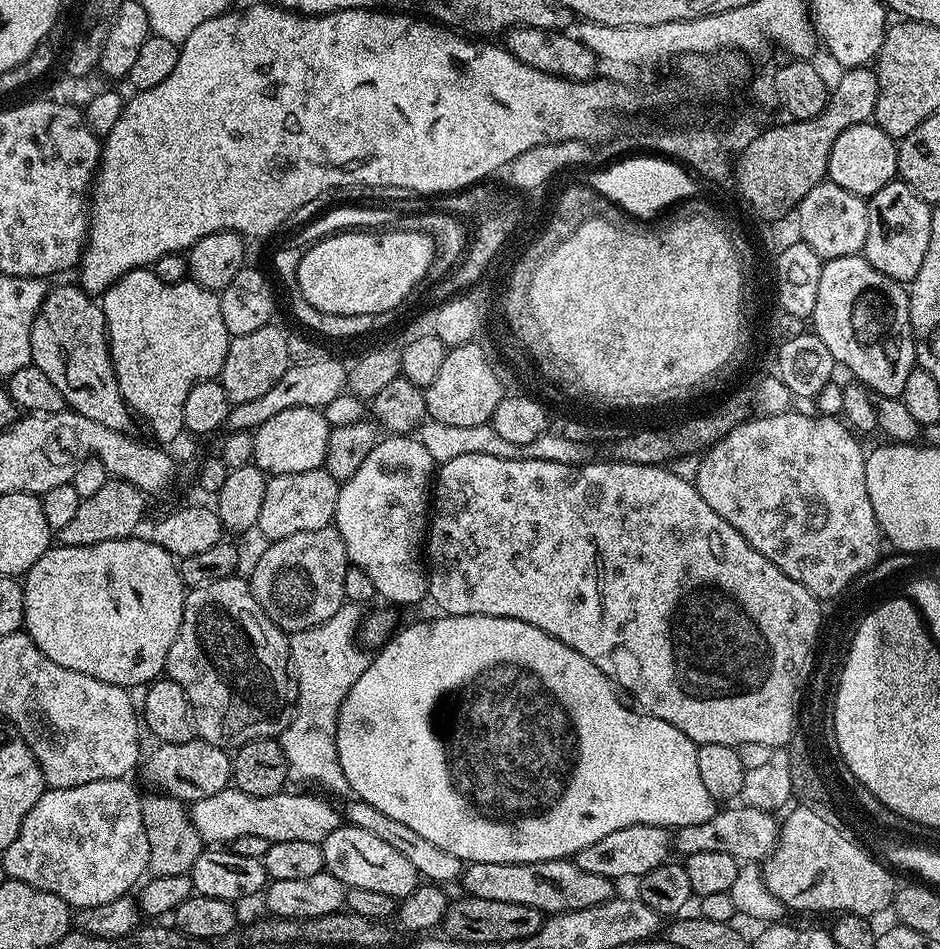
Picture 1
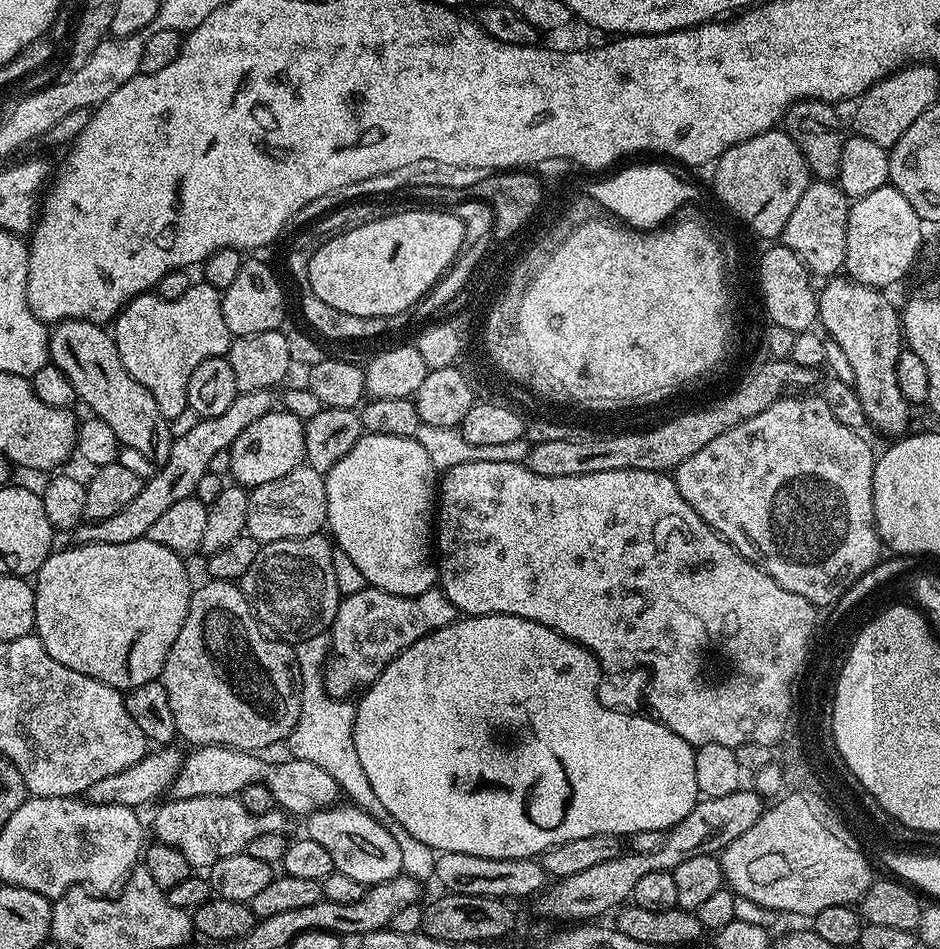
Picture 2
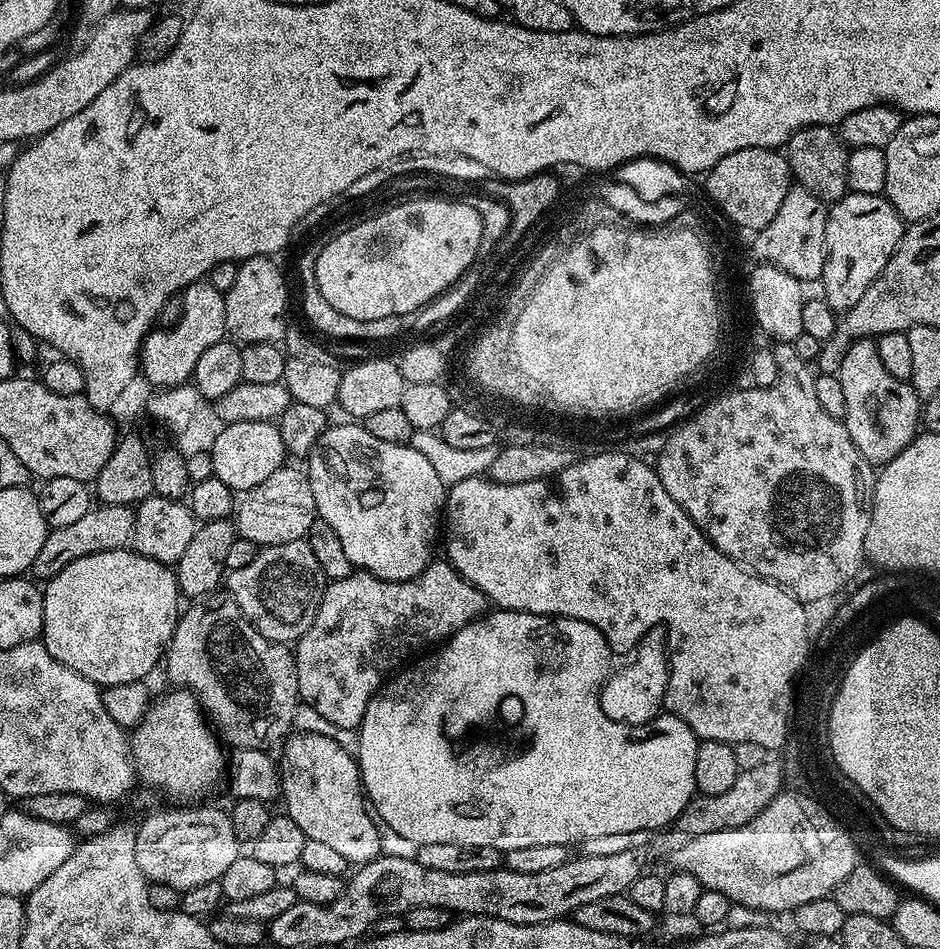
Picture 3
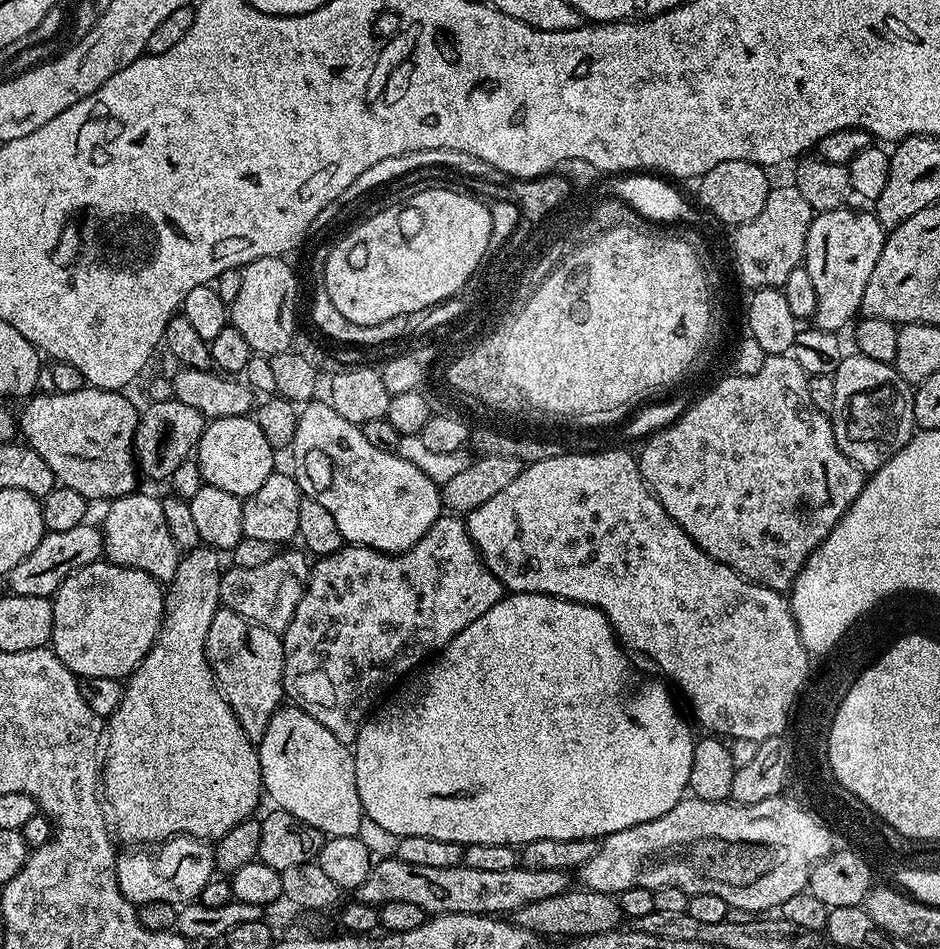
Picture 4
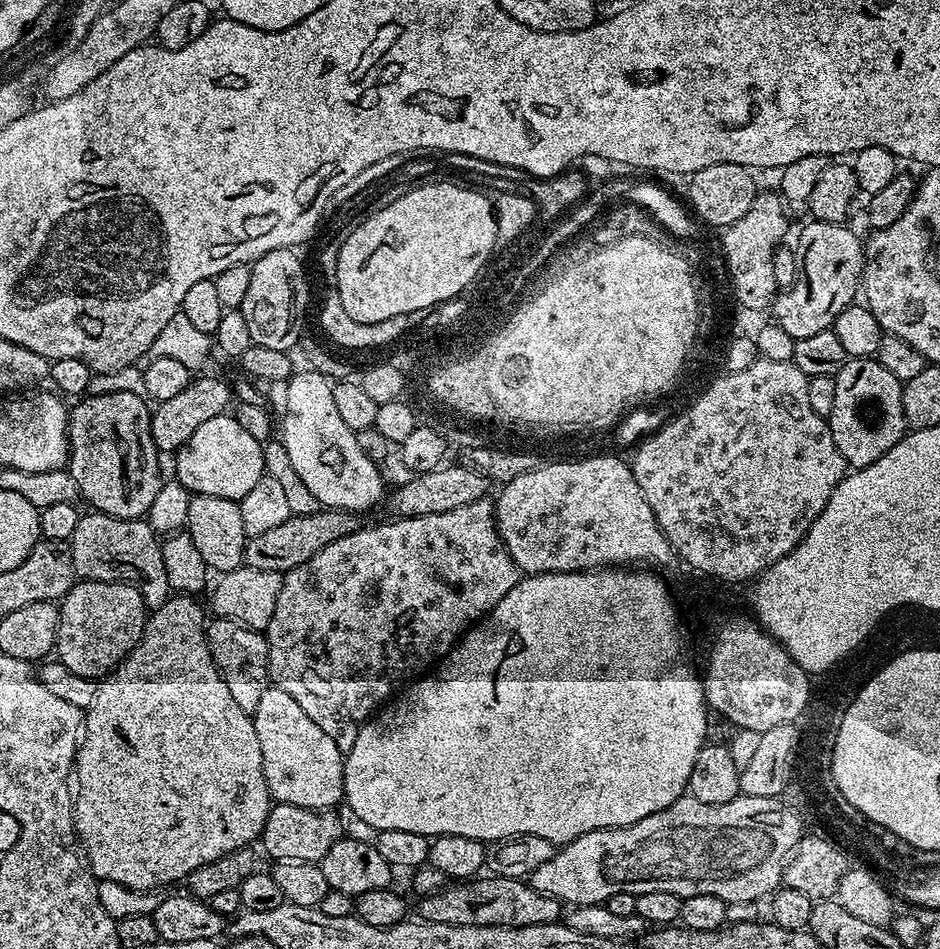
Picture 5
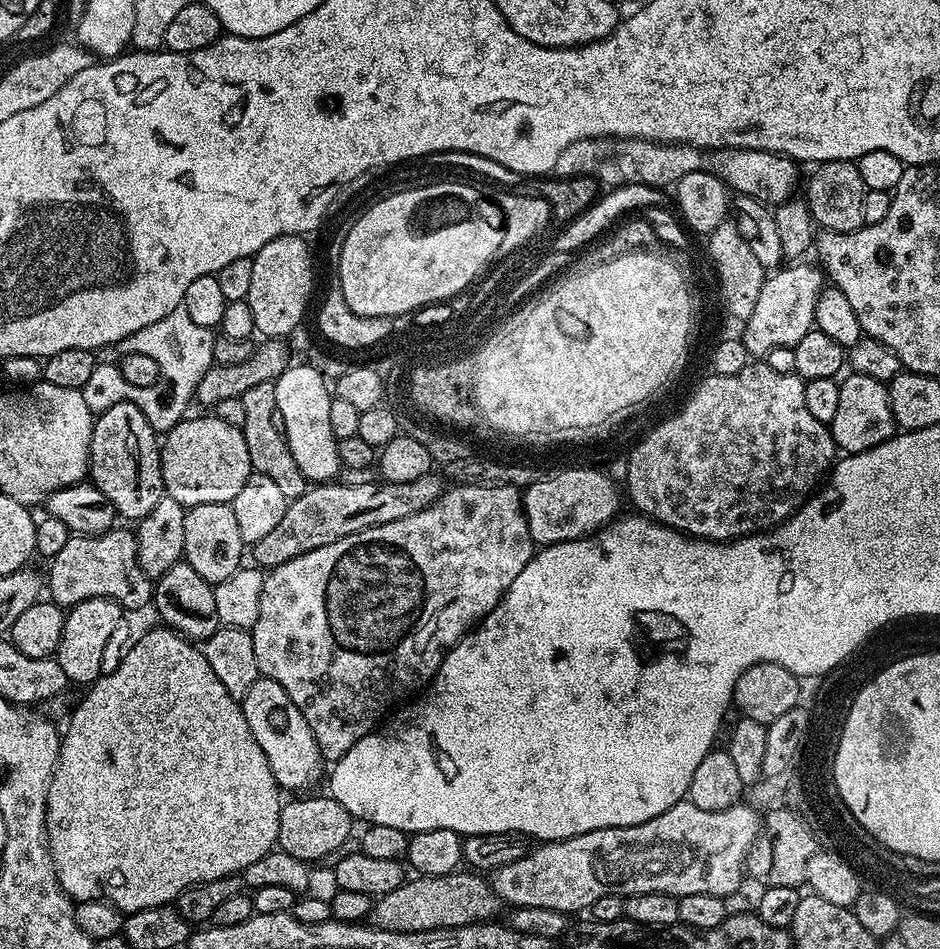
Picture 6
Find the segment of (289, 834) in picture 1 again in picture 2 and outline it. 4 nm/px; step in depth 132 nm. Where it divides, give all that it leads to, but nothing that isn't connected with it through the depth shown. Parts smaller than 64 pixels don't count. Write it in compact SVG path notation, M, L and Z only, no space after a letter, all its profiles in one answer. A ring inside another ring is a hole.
M235 796L169 799L167 803L159 805L161 808L152 820L155 839L166 846L174 846L174 850L178 850L182 858L186 858L186 862L190 862L196 870L211 869L222 858L230 858L230 854L245 851L248 844L258 838L258 834L289 831L290 817L287 812L273 810L266 814L250 814L250 810L246 810L246 806L242 806Z

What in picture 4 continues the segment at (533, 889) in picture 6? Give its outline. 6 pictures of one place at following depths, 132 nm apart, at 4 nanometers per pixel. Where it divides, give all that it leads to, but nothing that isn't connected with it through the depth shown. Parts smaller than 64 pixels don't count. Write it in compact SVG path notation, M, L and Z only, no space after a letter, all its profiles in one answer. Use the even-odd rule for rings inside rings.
M778 795L774 798L766 798L766 802L754 802L753 804L706 802L705 800L697 800L695 798L685 798L677 802L674 806L674 810L670 810L650 822L635 824L626 830L618 830L614 834L603 837L603 839L599 841L594 856L579 868L578 876L580 876L579 883L583 885L583 887L589 888L590 890L598 890L599 892L619 894L626 890L634 890L634 886L642 886L643 888L653 890L665 888L666 886L674 886L678 890L682 890L686 893L688 897L694 894L714 894L718 898L724 899L729 909L736 910L736 908L741 908L741 910L744 911L741 913L744 914L768 914L773 910L779 909L780 904L786 902L786 898L790 898L793 894L798 894L807 889L810 874L814 870L814 866L820 864L826 858L824 851L827 849L826 829L820 828L820 824L816 824L816 820L812 820L812 816L806 815L805 808L800 808L783 795Z

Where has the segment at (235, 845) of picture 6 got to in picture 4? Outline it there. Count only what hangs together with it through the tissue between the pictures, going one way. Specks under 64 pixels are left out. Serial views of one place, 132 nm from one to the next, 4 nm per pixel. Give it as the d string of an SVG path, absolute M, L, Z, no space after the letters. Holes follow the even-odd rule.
M201 546L196 548L193 552L183 553L180 557L180 565L178 566L178 574L174 574L171 584L167 585L166 595L164 598L164 617L160 623L160 629L156 635L156 641L152 643L152 649L146 654L146 658L142 658L142 662L133 670L132 675L127 677L124 684L124 693L122 694L122 702L118 702L118 710L114 710L112 716L107 717L106 720L106 759L102 764L102 792L106 797L107 807L110 809L111 819L114 821L114 832L117 837L120 836L125 840L125 845L128 846L159 846L164 843L165 840L169 840L171 836L197 836L199 840L206 840L209 842L215 842L220 837L225 836L230 830L234 830L234 826L238 826L238 822L243 820L253 819L256 807L260 804L260 796L262 800L262 785L260 783L260 753L257 745L253 741L248 739L248 735L242 730L242 726L238 722L238 718L232 713L232 708L224 701L224 696L220 692L220 687L216 685L216 679L212 673L212 667L208 664L208 659L204 653L204 647L206 646L206 630L210 630L210 622L214 622L214 614L220 609L220 577L222 575L222 567L220 568L220 556L221 553L215 548L207 546Z

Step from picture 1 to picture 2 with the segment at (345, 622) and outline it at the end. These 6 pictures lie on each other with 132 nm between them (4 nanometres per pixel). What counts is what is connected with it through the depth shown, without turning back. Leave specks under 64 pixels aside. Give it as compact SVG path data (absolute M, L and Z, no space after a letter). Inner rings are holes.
M324 634L311 636L299 641L295 645L295 650L298 691L300 693L300 713L298 714L298 722L292 727L292 733L290 733L286 741L286 747L292 751L289 752L291 759L314 762L314 766L322 766L322 770L326 770L326 774L330 774L330 778L334 778L334 782L340 787L341 793L345 797L349 796L352 799L349 801L355 807L373 816L382 826L386 826L386 830L390 830L390 834L396 832L394 842L400 840L400 844L404 844L404 848L412 848L412 856L416 856L416 844L412 844L411 834L388 813L386 806L382 806L382 801L379 800L378 794L374 794L374 786L370 786L370 778L366 778L366 770L362 770L362 766L358 762L358 754L354 746L354 734L352 733L356 725L356 704L351 699L332 696L324 687L323 671L330 659L329 637Z

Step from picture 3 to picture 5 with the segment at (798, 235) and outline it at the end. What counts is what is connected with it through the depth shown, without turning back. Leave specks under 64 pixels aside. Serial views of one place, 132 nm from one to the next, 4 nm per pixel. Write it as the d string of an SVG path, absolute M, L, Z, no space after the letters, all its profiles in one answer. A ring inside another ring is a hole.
M757 191L754 202L746 214L742 214L739 223L735 223L728 232L723 244L727 245L728 260L733 269L733 279L740 300L751 308L771 309L772 301L778 295L778 285L774 278L774 254L785 243L784 235L788 232L789 213L786 211L779 191Z

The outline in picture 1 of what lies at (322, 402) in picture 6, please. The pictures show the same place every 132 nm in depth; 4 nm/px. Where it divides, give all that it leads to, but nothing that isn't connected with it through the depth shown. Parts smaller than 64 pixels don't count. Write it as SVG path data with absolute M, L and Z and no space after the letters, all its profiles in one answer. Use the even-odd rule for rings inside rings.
M392 434L384 439L376 443L374 450L370 450L366 462L362 462L362 466L358 466L358 470L354 470L350 479L341 483L334 526L346 546L351 567L363 570L370 577L370 582L374 582L374 590L381 601L384 599L389 600L392 604L420 604L423 600L429 599L428 574L425 561L422 559L422 549L426 544L426 529L430 523L430 489L434 484L434 461L430 458L430 453L426 451L426 446L422 446L422 442L418 438L413 438L408 434Z

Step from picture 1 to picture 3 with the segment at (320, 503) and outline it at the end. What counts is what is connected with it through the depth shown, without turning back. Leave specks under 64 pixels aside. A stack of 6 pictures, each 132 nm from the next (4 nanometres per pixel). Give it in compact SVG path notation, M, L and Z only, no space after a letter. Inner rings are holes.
M282 466L266 482L258 482L249 492L239 497L234 509L234 523L239 539L249 540L258 546L281 544L282 542L294 542L307 537L310 526L318 518L316 515L316 503L314 502L314 490L310 490L307 471Z

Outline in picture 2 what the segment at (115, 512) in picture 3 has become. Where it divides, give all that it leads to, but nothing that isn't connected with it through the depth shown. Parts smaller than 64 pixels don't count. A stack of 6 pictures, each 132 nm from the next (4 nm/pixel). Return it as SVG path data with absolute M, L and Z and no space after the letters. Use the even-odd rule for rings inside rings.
M273 389L250 390L236 395L234 402L222 414L214 418L205 420L197 419L196 424L192 424L184 433L177 435L170 446L170 458L155 469L152 477L144 480L144 488L130 502L130 506L122 506L118 514L110 514L110 518L101 520L85 519L76 525L74 538L76 544L121 544L122 542L134 542L147 537L150 526L154 526L154 521L159 515L170 510L174 502L182 502L186 497L193 495L198 486L198 481L202 479L202 474L206 474L210 466L210 458L218 454L218 450L228 450L231 448L234 438L250 426L250 422L258 422L262 414L273 411L272 404Z

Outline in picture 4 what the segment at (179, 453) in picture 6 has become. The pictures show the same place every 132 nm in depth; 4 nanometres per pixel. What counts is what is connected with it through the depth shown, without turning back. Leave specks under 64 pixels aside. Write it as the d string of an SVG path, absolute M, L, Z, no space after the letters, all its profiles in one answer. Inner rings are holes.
M251 415L207 421L194 453L205 484L218 486L218 490L230 490L230 494L241 498L254 494L254 490L258 490L258 486L272 476L277 467L276 456L277 453L270 442L266 442L262 429Z

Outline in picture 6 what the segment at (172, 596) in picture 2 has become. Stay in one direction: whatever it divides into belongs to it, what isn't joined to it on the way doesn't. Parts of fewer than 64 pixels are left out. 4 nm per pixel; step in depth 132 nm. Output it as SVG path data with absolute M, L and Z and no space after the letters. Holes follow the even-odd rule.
M90 598L86 602L78 602L67 609L62 626L62 642L58 642L58 650L54 659L73 684L91 686L100 679L105 671L104 651L120 624L122 609L113 600L106 598Z

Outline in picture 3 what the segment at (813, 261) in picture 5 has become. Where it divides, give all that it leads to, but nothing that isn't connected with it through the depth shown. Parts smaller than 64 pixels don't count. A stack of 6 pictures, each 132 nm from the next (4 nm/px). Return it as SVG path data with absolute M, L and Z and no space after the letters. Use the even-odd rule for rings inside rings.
M848 192L829 207L826 222L828 253L822 277L822 296L829 306L837 310L855 306L858 298L866 294L870 282L874 282L874 278L882 274L886 262L890 262L898 242L904 236L905 227L905 221L882 194Z

